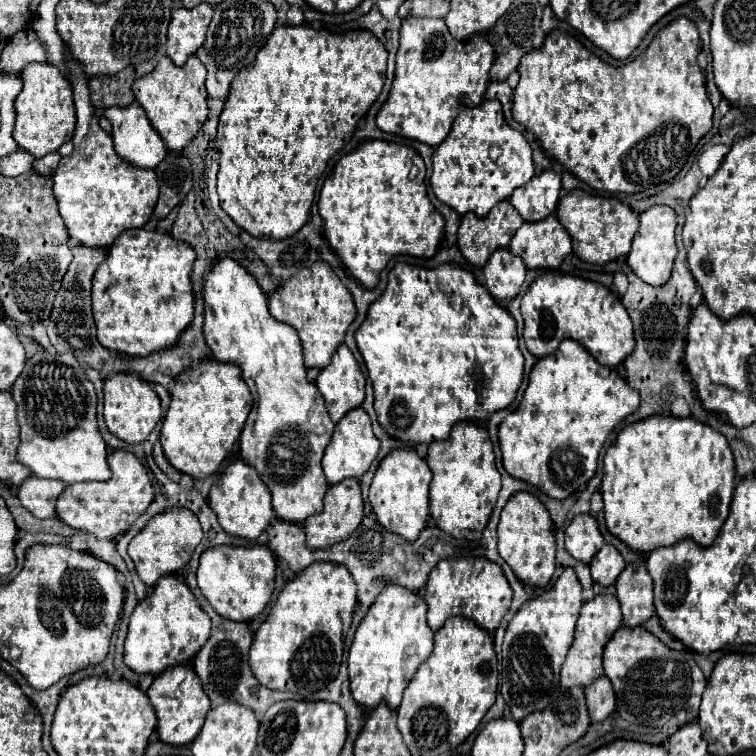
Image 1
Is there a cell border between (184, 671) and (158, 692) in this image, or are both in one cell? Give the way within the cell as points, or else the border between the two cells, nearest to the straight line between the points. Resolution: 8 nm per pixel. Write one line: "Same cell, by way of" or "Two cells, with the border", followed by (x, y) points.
Same cell, by way of (171, 687)

